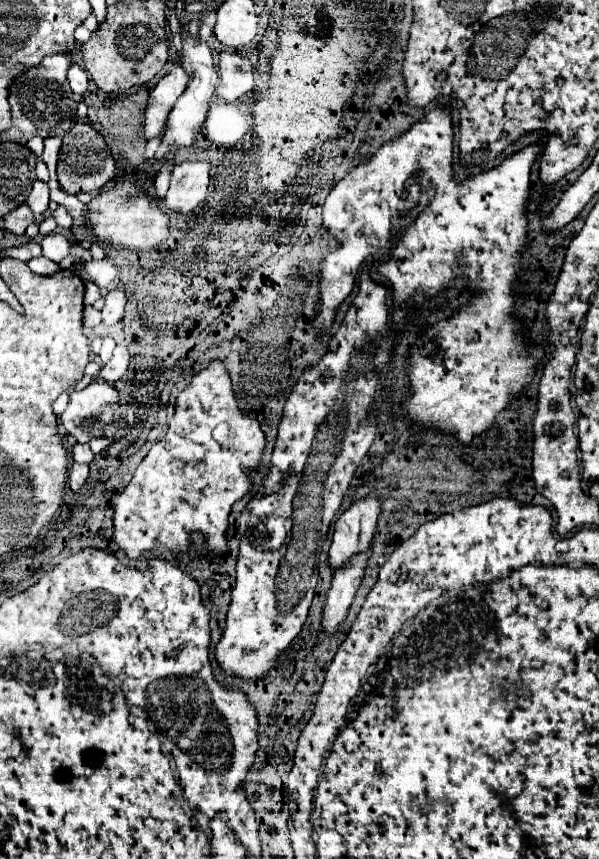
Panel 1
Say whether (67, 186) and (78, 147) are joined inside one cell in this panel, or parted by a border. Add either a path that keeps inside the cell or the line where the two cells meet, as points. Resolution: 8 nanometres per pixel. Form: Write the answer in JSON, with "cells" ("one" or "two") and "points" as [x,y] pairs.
{"cells":"one","points":[[76,168]]}

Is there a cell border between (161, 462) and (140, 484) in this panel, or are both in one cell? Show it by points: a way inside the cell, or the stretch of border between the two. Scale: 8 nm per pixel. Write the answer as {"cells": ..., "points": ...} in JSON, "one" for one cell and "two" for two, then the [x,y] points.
{"cells":"one","points":[[153,476]]}

